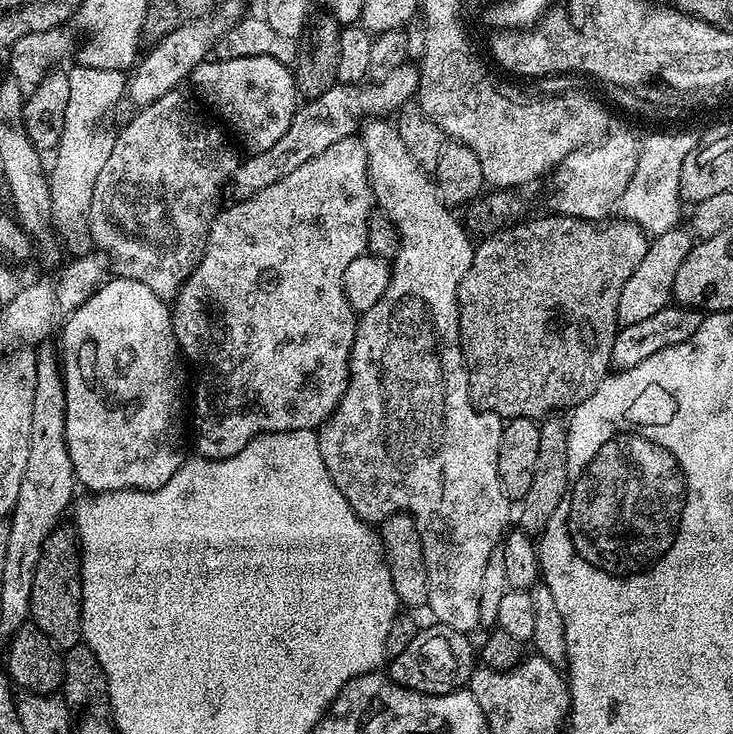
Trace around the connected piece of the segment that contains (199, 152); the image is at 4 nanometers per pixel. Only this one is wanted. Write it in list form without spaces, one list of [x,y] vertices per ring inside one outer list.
[[[173,90],[152,104],[143,105],[137,111],[140,113],[121,132],[115,133],[113,150],[94,185],[90,203],[89,234],[93,245],[108,257],[111,271],[117,277],[150,286],[165,302],[175,297],[192,273],[194,257],[205,243],[210,227],[208,208],[217,207],[216,199],[224,183],[235,177],[242,163],[231,142],[224,137],[225,129],[208,124],[207,118],[196,109],[197,101],[193,100],[188,100],[184,90]]]

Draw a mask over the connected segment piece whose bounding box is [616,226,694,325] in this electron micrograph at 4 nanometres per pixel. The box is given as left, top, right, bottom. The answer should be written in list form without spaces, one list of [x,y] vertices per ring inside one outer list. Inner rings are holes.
[[[684,226],[666,230],[649,243],[646,258],[642,258],[642,262],[638,262],[634,274],[630,274],[626,286],[622,286],[622,298],[618,298],[618,314],[616,315],[616,319],[621,325],[642,322],[644,319],[658,314],[658,310],[668,307],[672,300],[672,287],[674,278],[678,274],[678,266],[682,266],[682,262],[690,254],[693,243],[693,233]]]

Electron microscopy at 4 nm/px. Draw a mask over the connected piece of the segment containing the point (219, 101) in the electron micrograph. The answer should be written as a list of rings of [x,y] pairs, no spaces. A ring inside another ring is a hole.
[[[209,58],[192,71],[190,84],[200,91],[199,99],[209,104],[229,129],[237,128],[248,139],[253,153],[270,150],[290,126],[298,107],[296,77],[289,65],[274,58]]]

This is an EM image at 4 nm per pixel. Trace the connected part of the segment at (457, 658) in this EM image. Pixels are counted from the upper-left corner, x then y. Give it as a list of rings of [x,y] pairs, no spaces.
[[[439,622],[431,625],[433,628],[421,627],[417,631],[414,642],[402,650],[402,654],[391,657],[386,672],[393,684],[409,688],[415,692],[435,694],[438,692],[455,692],[463,689],[472,679],[474,669],[478,664],[478,656],[465,633],[446,627]]]

